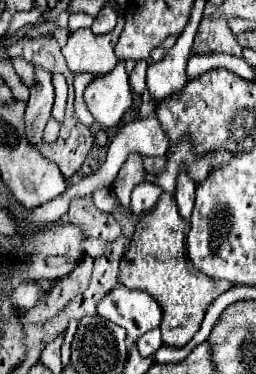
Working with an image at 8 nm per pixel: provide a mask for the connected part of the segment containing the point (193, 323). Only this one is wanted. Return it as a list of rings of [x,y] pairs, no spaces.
[[[164,193],[156,207],[138,221],[132,241],[120,261],[120,283],[130,289],[148,291],[158,299],[164,311],[160,323],[162,341],[170,347],[184,347],[184,343],[188,343],[198,331],[208,305],[228,289],[228,281],[208,279],[204,273],[196,271],[192,263],[188,263],[186,235],[188,223],[180,217],[174,195]]]

